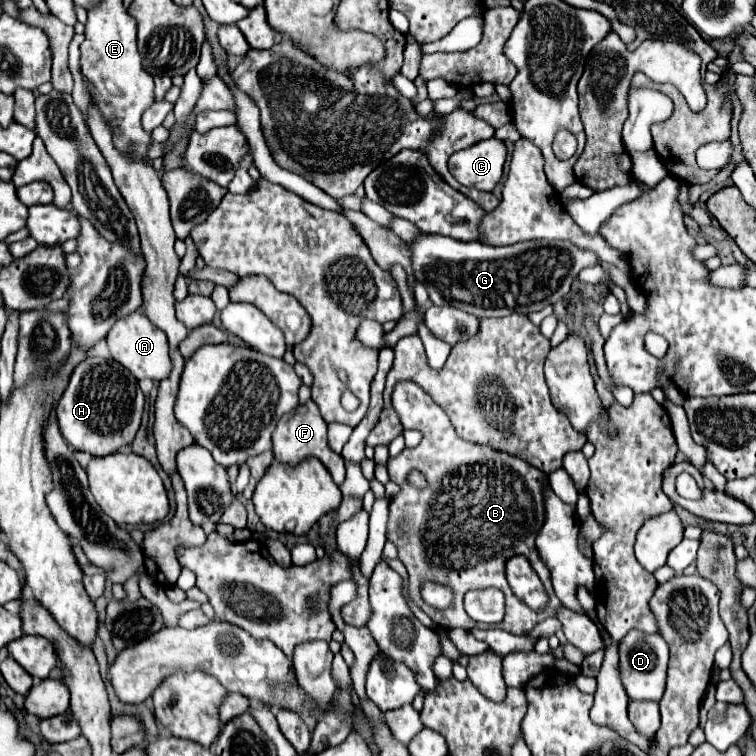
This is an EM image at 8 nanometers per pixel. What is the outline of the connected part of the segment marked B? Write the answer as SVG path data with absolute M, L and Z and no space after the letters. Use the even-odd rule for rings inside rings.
M398 382L396 390L392 394L392 404L396 412L400 414L400 422L404 428L414 428L424 434L422 442L416 448L404 448L398 456L388 458L388 474L390 480L394 480L400 486L400 492L390 500L390 516L388 516L388 528L386 528L386 540L396 544L400 562L406 566L410 574L410 596L422 608L438 626L452 630L452 628L464 628L472 630L474 626L480 626L474 622L462 606L462 598L468 590L474 588L500 588L506 596L506 614L504 620L498 624L498 628L524 636L528 634L538 622L556 616L558 608L562 606L556 598L550 582L550 572L542 564L538 552L534 550L534 538L538 530L542 528L542 516L544 516L544 500L540 490L542 472L534 466L530 466L524 460L518 460L516 456L510 456L506 452L498 452L490 446L480 446L472 442L464 442L456 436L448 416L442 408L438 408L432 398L416 384L412 382ZM412 470L418 470L424 474L426 480L438 480L438 490L442 482L442 492L438 492L436 500L430 500L434 504L434 512L430 512L430 520L426 524L410 524L410 532L406 532L406 520L402 520L402 492L406 488L412 488L408 482L408 474ZM446 472L454 472L454 476L446 476ZM426 526L426 532L422 532ZM514 554L522 554L528 558L536 574L540 576L550 602L548 608L542 612L530 610L522 600L518 600L508 582L506 582L506 560ZM466 564L466 566L456 566ZM424 582L436 582L442 586L448 586L454 592L452 606L438 610L428 606L422 596L422 584Z

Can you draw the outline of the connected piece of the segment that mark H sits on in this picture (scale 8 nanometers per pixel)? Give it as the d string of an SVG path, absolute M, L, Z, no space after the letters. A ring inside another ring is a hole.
M88 356L74 368L70 384L56 406L56 420L64 440L76 450L90 452L92 456L108 456L134 440L142 410L144 394L138 380L116 360Z

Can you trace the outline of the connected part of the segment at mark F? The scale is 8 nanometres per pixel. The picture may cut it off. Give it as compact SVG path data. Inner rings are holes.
M310 400L302 406L298 406L294 412L288 412L280 418L274 434L272 434L272 442L274 442L274 458L278 462L284 462L284 464L290 464L290 466L296 466L300 464L304 458L308 456L314 456L318 458L326 470L330 472L330 476L334 478L334 482L340 486L344 482L344 460L340 454L336 454L330 446L328 446L328 438L326 438L326 422L322 420L320 416L320 410L318 406Z

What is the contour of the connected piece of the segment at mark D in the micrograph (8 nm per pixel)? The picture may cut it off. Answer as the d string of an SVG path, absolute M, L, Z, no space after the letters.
M628 632L620 640L620 678L626 688L628 698L632 700L660 700L666 686L666 668L668 668L670 650L666 640L656 634L646 632Z

